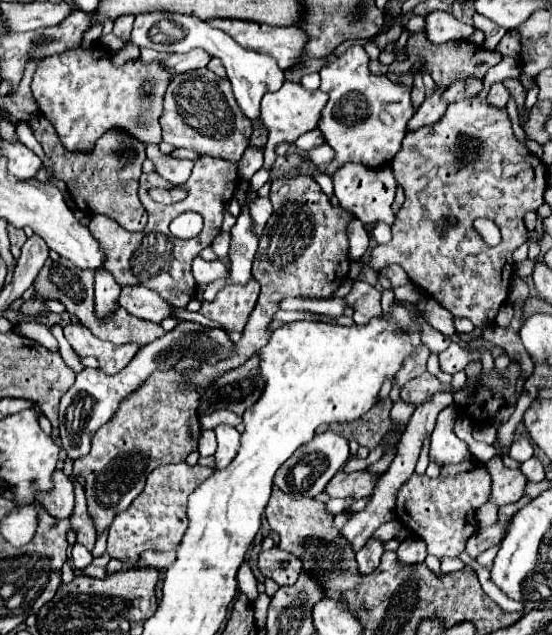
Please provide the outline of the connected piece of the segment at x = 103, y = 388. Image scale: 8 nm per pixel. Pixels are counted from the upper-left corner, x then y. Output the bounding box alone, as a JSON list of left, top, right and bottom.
[58,320,234,458]

